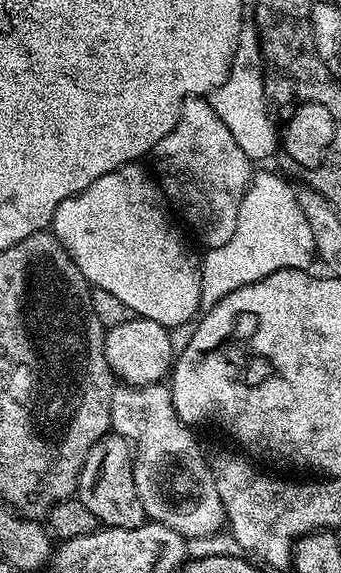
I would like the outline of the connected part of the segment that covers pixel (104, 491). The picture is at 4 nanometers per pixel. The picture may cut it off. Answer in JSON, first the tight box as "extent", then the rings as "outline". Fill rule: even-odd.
{"extent":[76,432,147,528],"outline":[[[111,432],[92,444],[92,452],[88,452],[88,460],[84,460],[84,468],[78,477],[76,497],[103,527],[136,528],[147,521],[142,501],[136,492],[132,447],[126,439]]]}

